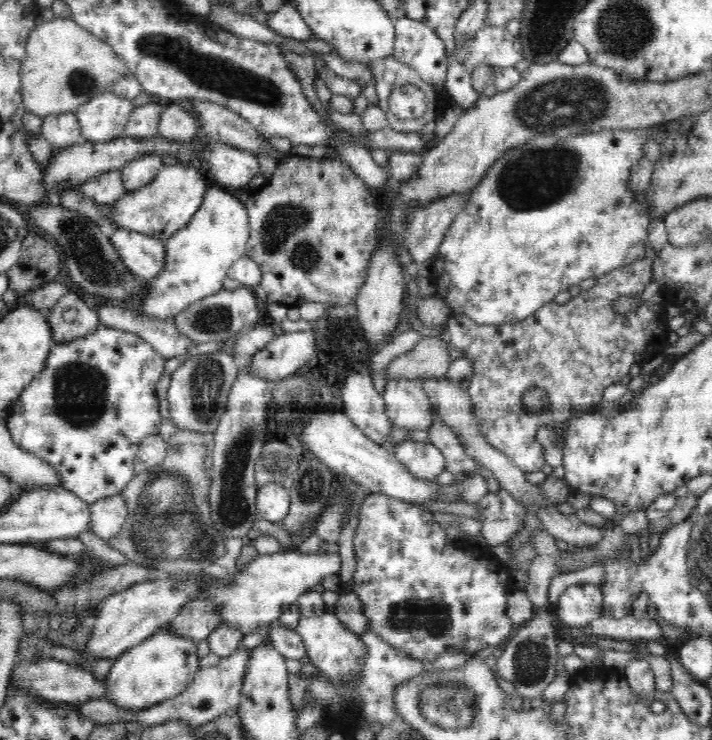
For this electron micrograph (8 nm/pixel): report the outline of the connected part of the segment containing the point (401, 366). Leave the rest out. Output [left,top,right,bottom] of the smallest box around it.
[386,337,452,382]

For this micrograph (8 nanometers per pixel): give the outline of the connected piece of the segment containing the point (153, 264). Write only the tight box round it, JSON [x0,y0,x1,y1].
[109,227,165,281]

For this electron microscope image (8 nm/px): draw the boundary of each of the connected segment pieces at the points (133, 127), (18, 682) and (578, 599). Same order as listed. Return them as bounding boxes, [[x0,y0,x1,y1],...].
[[124,101,165,139],[9,659,106,704],[555,584,603,632]]

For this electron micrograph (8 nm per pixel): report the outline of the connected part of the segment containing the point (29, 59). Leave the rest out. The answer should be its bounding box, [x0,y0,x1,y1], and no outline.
[21,17,134,118]

